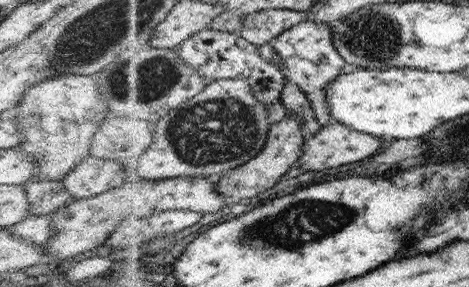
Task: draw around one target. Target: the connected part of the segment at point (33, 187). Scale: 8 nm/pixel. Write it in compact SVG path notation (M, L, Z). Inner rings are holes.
M28 179L25 187L29 214L54 214L72 200L62 180Z

